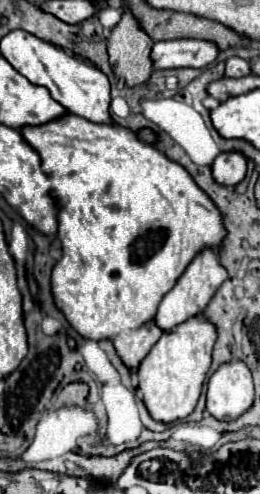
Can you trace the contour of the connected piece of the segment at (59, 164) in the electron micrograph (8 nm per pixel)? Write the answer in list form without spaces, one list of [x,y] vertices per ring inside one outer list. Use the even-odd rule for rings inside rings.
[[[64,113],[62,117],[56,117],[42,125],[24,125],[24,127],[20,127],[20,135],[40,155],[40,173],[46,179],[44,187],[46,187],[48,195],[54,199],[56,209],[58,209],[58,239],[62,243],[62,259],[52,269],[52,295],[54,295],[54,301],[60,307],[60,311],[66,315],[70,325],[82,337],[88,337],[94,341],[110,339],[116,333],[136,329],[138,325],[154,319],[160,299],[174,287],[174,283],[184,273],[184,269],[194,259],[194,255],[198,251],[202,251],[204,247],[216,247],[216,249],[220,247],[226,231],[222,227],[222,217],[220,217],[216,205],[210,201],[210,197],[206,197],[206,193],[202,193],[202,189],[194,183],[194,179],[188,175],[188,171],[182,165],[170,161],[160,149],[140,141],[134,131],[130,131],[126,127],[98,125],[84,117]]]

